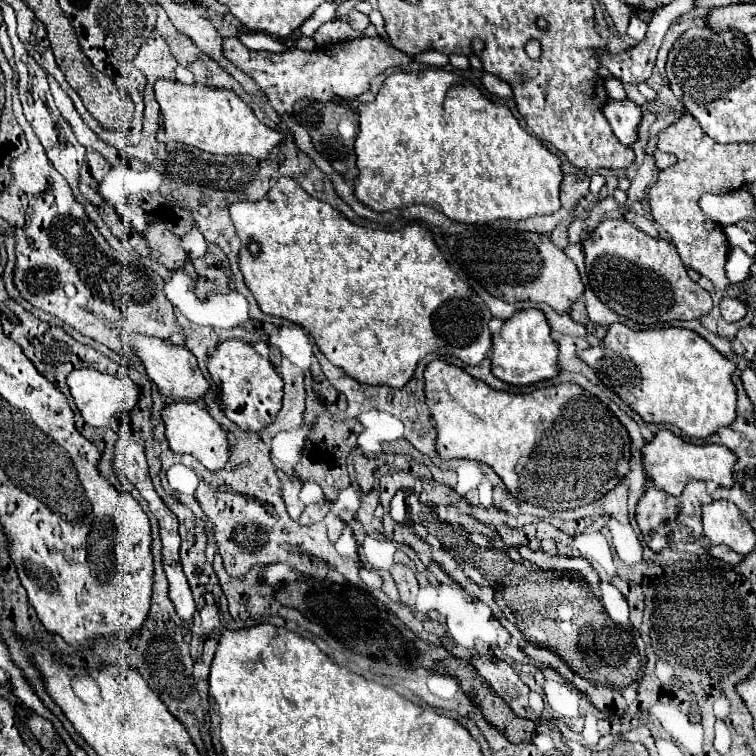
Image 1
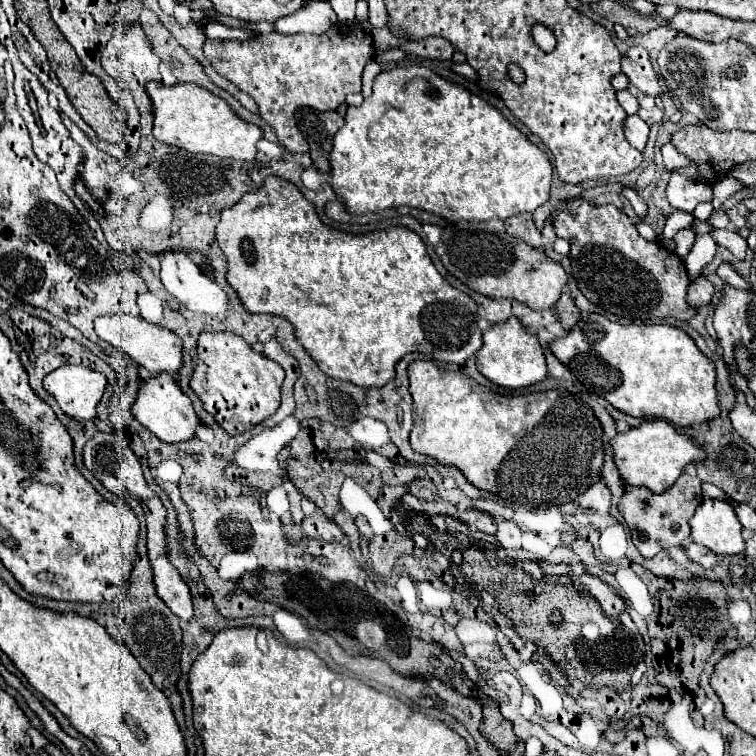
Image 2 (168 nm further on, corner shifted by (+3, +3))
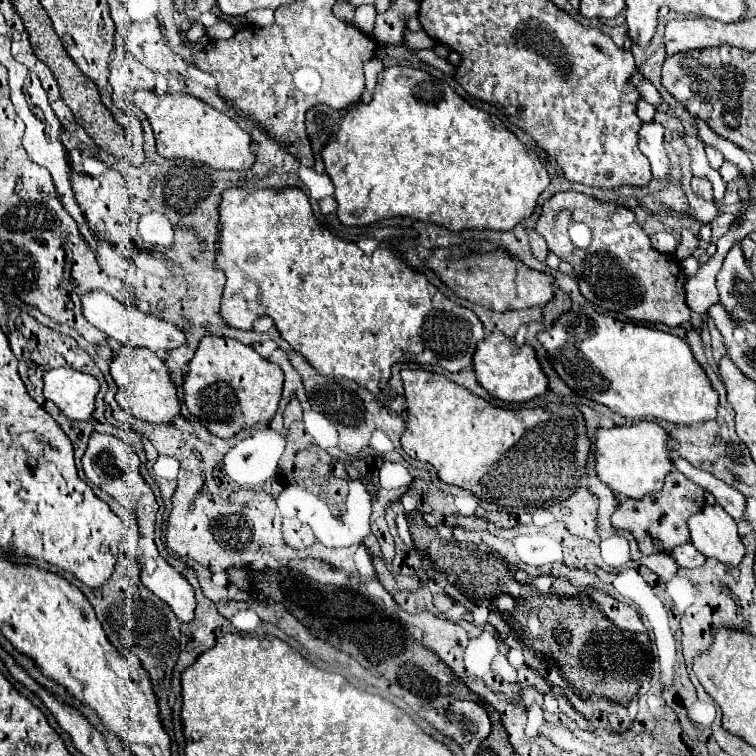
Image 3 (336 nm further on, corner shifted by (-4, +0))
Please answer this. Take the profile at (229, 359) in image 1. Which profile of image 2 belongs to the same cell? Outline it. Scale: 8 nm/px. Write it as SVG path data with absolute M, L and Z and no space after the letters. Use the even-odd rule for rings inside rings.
M235 333L199 335L197 367L191 377L191 389L229 435L241 435L253 429L279 409L283 379L285 371L275 361L255 353L243 337Z

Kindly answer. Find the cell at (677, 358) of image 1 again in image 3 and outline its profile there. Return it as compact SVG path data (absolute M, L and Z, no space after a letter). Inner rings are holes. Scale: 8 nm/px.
M590 304L574 306L538 334L554 372L576 394L608 406L628 418L662 418L672 424L696 424L716 416L718 394L694 360L690 346L668 332L620 322L598 314Z

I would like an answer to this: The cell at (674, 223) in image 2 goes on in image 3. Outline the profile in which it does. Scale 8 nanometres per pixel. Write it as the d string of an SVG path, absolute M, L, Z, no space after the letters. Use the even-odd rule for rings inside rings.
M658 232L658 234L650 236L650 244L654 250L658 250L662 254L670 254L676 250L676 240L670 232Z

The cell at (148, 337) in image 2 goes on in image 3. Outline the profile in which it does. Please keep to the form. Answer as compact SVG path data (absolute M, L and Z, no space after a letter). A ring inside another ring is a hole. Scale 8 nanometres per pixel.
M92 290L92 292L82 294L82 314L86 316L86 320L92 326L102 330L106 336L112 336L122 344L150 348L156 354L166 354L168 350L174 350L186 342L182 330L178 330L174 324L170 324L170 322L166 322L154 314L146 314L132 304L118 302L116 298L112 298L104 290Z

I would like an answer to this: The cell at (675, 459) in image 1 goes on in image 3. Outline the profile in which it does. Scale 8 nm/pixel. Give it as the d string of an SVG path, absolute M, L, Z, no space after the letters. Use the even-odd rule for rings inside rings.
M640 420L630 426L598 428L594 444L594 470L618 498L642 498L648 492L658 492L662 490L664 476L674 470L668 456L670 436L656 422Z

